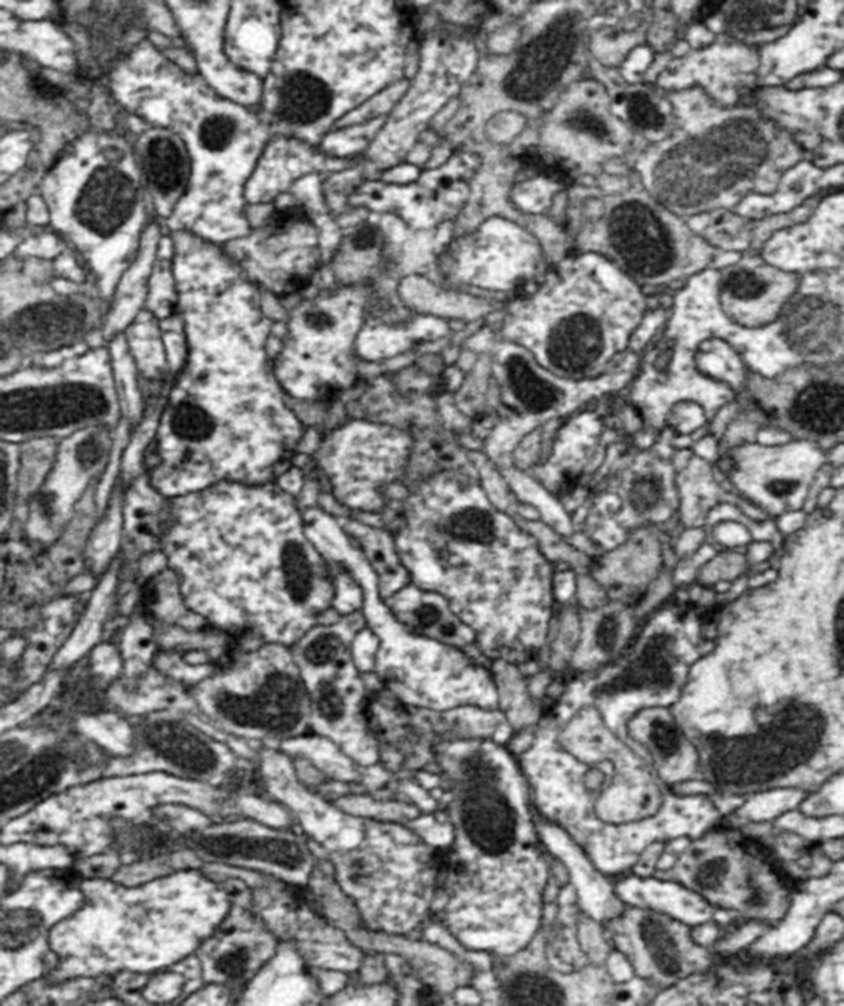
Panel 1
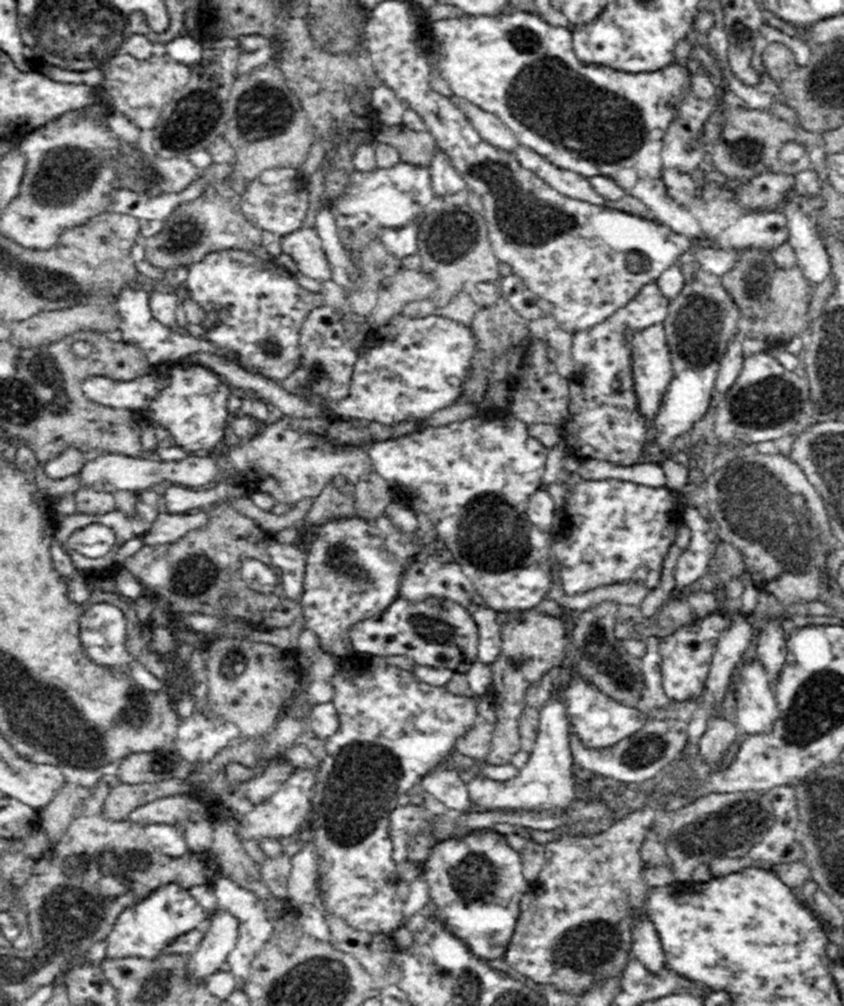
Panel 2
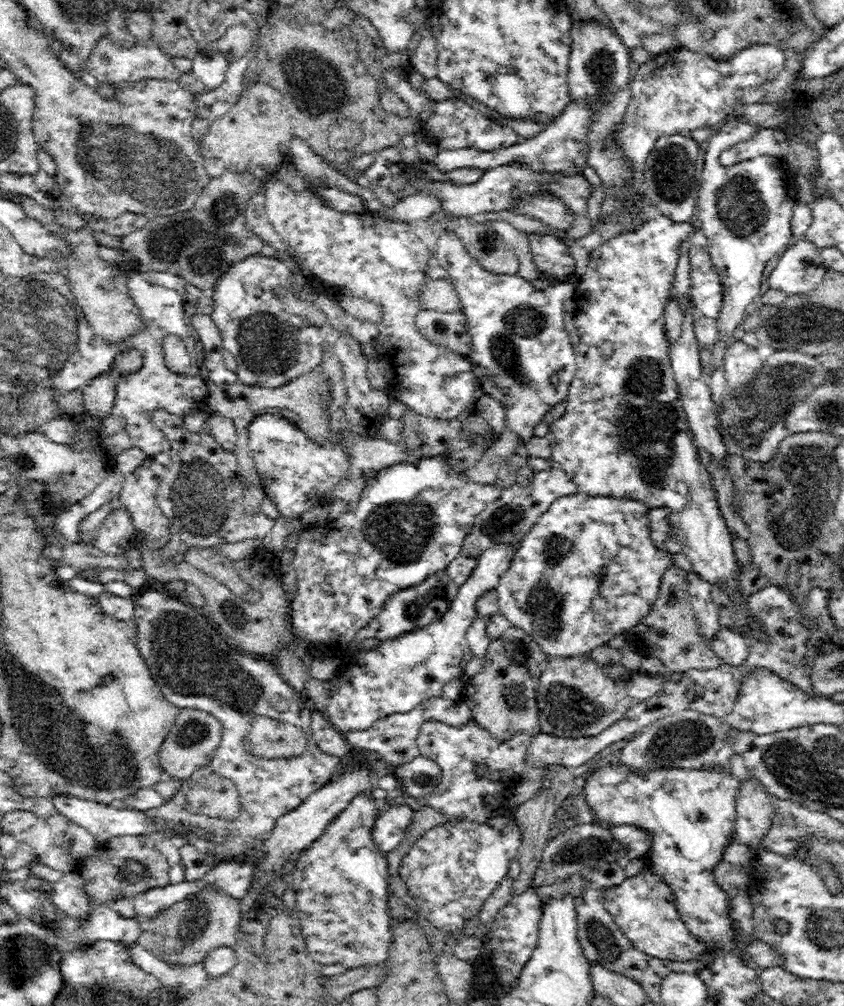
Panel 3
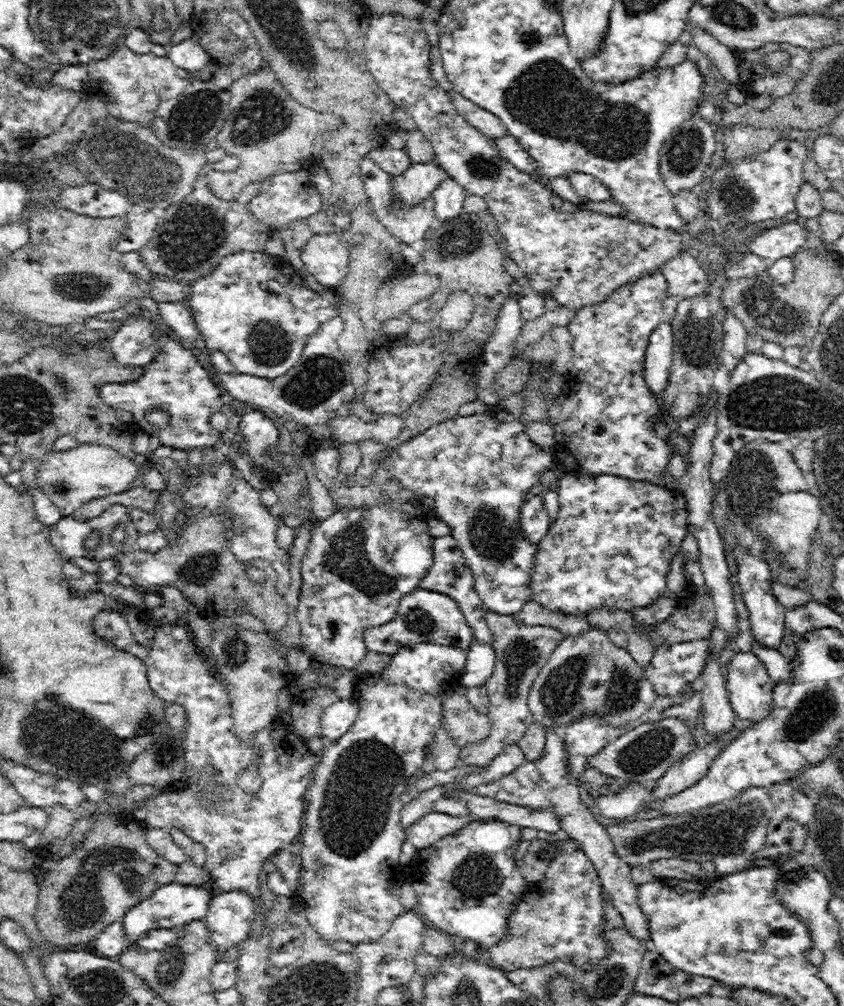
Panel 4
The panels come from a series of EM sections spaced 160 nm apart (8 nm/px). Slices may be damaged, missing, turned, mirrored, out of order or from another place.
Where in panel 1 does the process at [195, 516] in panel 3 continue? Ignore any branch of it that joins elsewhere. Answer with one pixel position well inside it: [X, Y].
[634, 486]

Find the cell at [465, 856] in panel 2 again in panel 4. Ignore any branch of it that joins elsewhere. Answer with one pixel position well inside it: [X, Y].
[467, 885]

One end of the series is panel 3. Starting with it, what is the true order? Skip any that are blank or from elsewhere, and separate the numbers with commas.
3, 1, 4, 2

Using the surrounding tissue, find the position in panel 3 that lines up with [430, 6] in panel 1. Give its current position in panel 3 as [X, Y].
[413, 6]

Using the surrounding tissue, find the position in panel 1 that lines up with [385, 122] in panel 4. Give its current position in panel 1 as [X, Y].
[458, 122]

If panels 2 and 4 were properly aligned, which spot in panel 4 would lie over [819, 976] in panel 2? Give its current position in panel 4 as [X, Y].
[819, 976]

